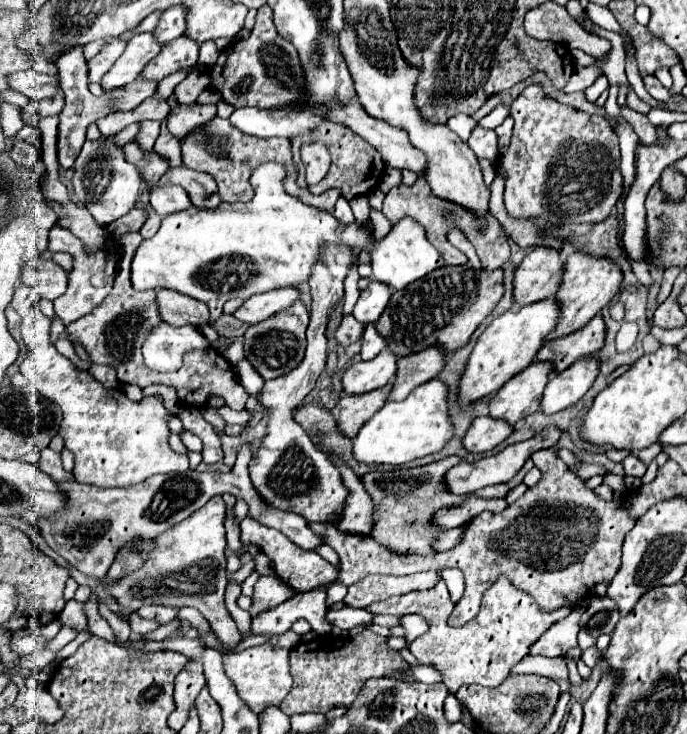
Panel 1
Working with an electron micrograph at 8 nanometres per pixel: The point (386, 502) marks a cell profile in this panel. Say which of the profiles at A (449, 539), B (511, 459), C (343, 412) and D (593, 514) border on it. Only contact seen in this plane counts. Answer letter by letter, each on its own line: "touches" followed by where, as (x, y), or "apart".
A: touches (435, 540)
B: touches (479, 488)
C: apart
D: touches (397, 552)

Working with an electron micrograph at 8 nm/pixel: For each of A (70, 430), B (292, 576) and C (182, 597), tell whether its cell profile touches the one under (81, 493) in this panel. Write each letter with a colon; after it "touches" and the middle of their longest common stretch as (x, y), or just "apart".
A: touches (131, 484)
B: touches (280, 532)
C: touches (186, 517)

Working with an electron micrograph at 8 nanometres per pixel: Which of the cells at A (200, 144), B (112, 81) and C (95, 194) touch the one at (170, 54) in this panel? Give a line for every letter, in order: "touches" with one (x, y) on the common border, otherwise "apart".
A: apart
B: touches (150, 59)
C: apart

